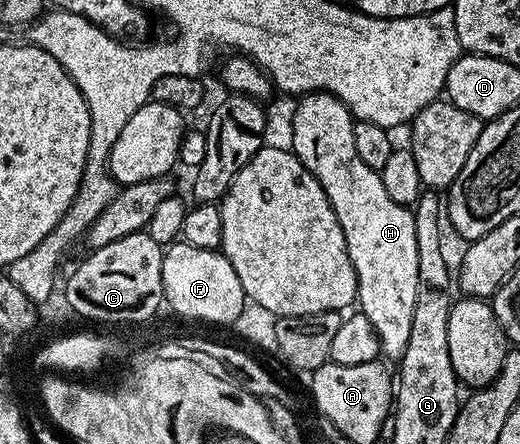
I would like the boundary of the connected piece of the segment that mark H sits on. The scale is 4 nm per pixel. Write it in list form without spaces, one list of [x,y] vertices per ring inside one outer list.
[[[308,93],[297,103],[300,104],[297,105],[296,112],[292,115],[292,144],[290,144],[290,150],[293,155],[300,158],[305,169],[320,182],[330,205],[334,209],[334,213],[338,217],[338,225],[342,225],[342,233],[346,237],[346,247],[350,253],[350,261],[354,265],[354,273],[356,274],[356,298],[359,314],[368,318],[370,325],[374,325],[374,329],[378,333],[381,352],[385,356],[389,355],[392,361],[399,360],[400,354],[406,349],[406,341],[410,341],[410,324],[414,322],[414,301],[418,297],[418,289],[420,288],[420,282],[418,281],[418,237],[414,233],[414,214],[405,204],[394,201],[394,197],[390,197],[390,193],[386,193],[386,185],[382,185],[382,177],[379,171],[370,169],[370,165],[364,164],[362,157],[358,157],[358,153],[354,149],[352,112],[338,96],[327,93]]]

